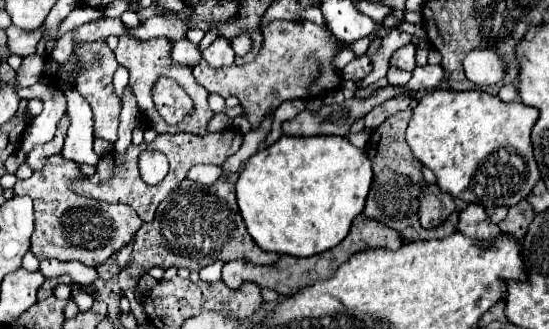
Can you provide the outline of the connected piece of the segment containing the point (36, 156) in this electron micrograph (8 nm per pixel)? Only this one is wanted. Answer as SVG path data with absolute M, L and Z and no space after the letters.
M65 115L65 117L61 119L61 125L57 127L57 133L55 133L53 141L33 147L33 151L31 151L31 153L27 155L27 159L25 159L25 161L31 165L33 171L39 171L39 169L45 165L47 157L51 157L51 155L55 155L55 153L61 153L63 141L65 141L65 137L67 137L67 127L69 127L69 117Z

